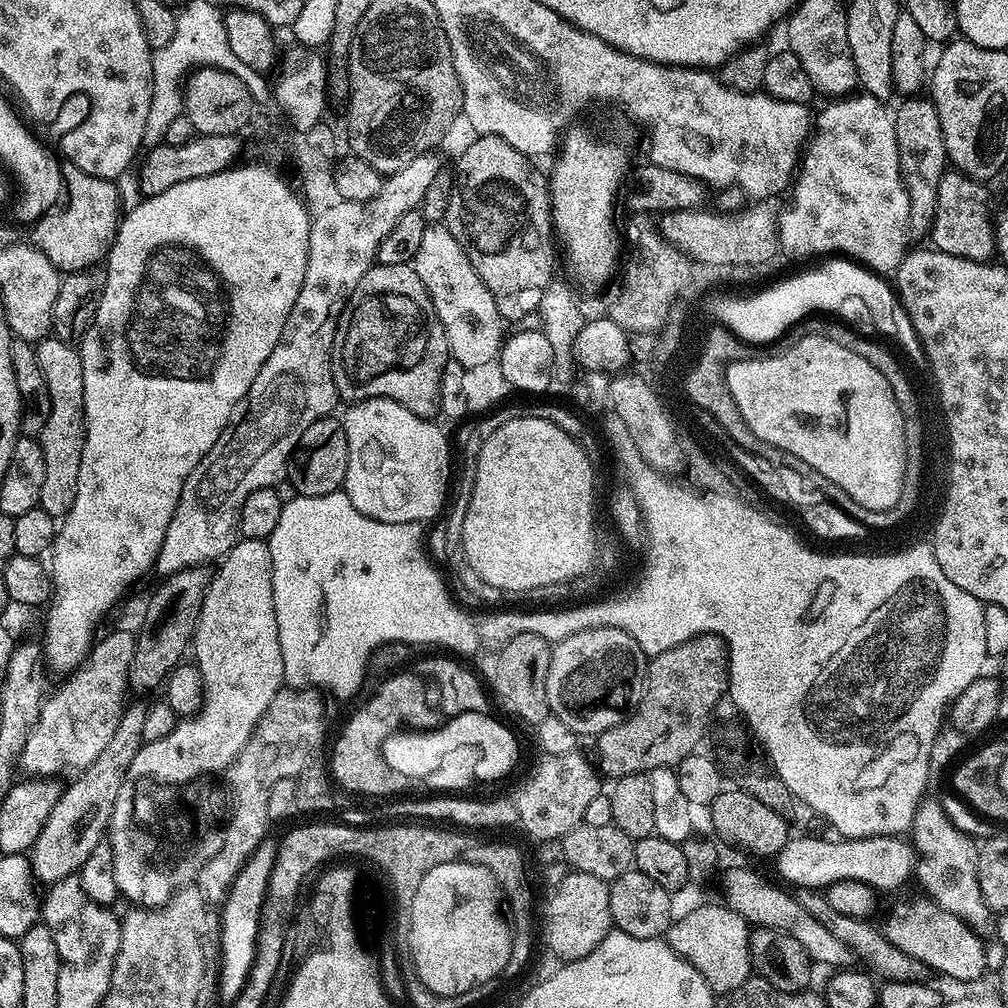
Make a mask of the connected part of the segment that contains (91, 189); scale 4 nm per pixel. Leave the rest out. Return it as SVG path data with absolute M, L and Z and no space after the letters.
M67 162L61 163L61 176L68 205L64 212L49 211L32 224L30 240L48 256L56 269L67 274L99 265L107 257L108 249L116 240L122 209L120 195L116 192L113 181L86 174L86 170L78 170L78 166Z

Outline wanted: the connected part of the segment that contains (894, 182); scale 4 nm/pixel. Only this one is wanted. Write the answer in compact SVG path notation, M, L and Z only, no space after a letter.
M848 94L843 98L833 99L826 105L820 113L815 113L814 127L810 132L810 139L803 149L802 155L798 160L798 171L790 184L792 197L787 197L786 211L784 211L783 233L784 248L789 253L803 254L815 252L819 258L827 257L829 254L839 254L844 258L851 258L871 269L874 273L892 274L896 267L903 262L906 253L909 251L908 236L910 237L910 198L908 197L908 187L904 185L904 175L900 169L900 151L898 150L898 138L896 137L896 117L890 111L889 105L885 101L874 98L867 94Z

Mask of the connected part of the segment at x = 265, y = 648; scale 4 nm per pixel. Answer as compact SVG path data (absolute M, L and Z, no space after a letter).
M237 539L232 549L225 554L223 560L215 565L214 571L211 573L208 589L204 595L204 601L200 604L200 617L196 623L196 631L194 633L194 652L196 648L196 657L194 663L200 669L202 674L202 682L204 683L204 701L202 706L193 714L193 716L181 719L177 723L174 730L170 730L170 734L166 734L166 738L158 738L158 742L143 743L138 750L138 754L134 754L134 762L130 762L130 770L126 770L126 778L122 782L122 790L118 790L118 798L114 802L114 806L118 806L118 810L112 813L116 816L120 814L122 820L128 820L126 816L126 808L132 806L132 786L130 784L160 784L160 782L174 782L183 777L192 776L192 773L202 772L202 770L212 770L212 768L220 768L225 761L231 760L233 753L237 753L243 745L246 744L245 737L249 737L256 731L256 723L262 718L262 714L266 714L266 710L274 698L282 689L279 687L281 674L280 651L278 642L278 618L274 614L274 582L272 581L272 559L270 558L270 550L267 543L263 540L245 540Z

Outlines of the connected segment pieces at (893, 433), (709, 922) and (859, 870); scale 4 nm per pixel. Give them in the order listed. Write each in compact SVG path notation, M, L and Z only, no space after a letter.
M800 336L785 352L776 352L773 356L758 354L755 355L753 364L736 364L736 369L728 372L728 381L731 388L736 392L738 410L742 414L742 418L758 439L778 450L782 450L786 454L794 454L794 458L802 458L802 462L806 462L806 466L818 470L818 474L822 474L822 478L830 478L830 482L834 482L834 486L846 490L846 494L850 498L854 498L854 502L858 502L858 506L862 506L866 510L884 512L890 510L898 502L899 495L902 494L904 471L907 468L903 416L895 402L890 382L866 358L859 357L858 354L854 354L851 350L846 350L837 342L830 342L830 338Z
M723 903L704 904L684 917L673 919L666 933L668 944L704 976L713 993L723 994L742 986L754 972L750 925Z
M793 835L774 857L781 876L796 888L823 890L834 882L853 880L870 886L877 893L892 892L916 871L918 855L907 839L900 836L863 836L862 838L835 838L819 840L816 836Z

